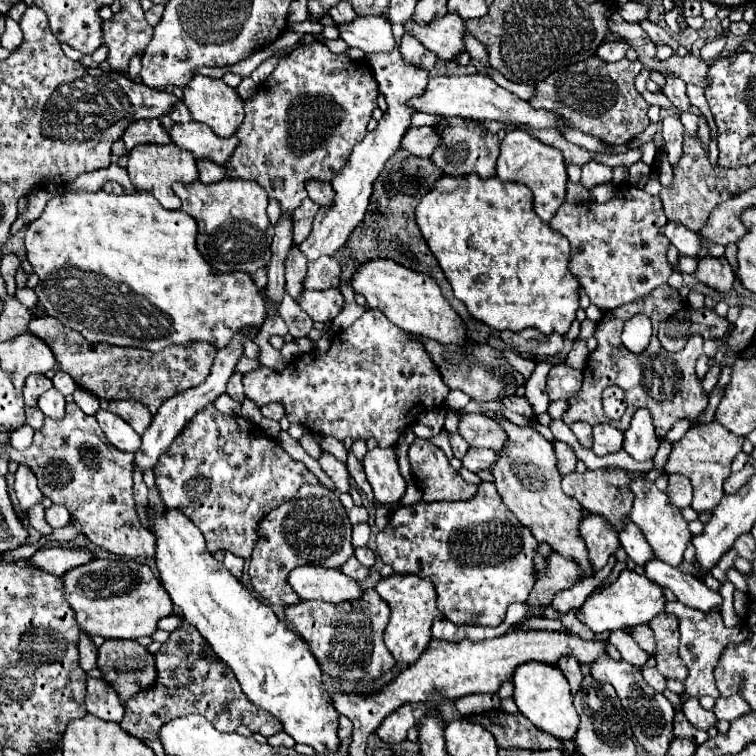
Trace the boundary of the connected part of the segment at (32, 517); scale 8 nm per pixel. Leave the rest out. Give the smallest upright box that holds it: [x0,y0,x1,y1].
[28,504,52,536]

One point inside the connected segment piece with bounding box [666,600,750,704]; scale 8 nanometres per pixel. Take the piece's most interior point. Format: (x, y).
(703, 636)

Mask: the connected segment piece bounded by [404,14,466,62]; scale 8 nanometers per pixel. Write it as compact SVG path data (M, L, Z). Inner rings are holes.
M446 14L442 20L436 20L428 26L418 26L412 20L404 24L408 32L418 36L422 44L432 50L440 60L448 62L458 58L462 52L466 52L464 46L464 20L458 14Z

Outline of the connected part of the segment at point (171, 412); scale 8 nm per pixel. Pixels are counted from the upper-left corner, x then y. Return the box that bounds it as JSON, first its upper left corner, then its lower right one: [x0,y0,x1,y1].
[136,340,242,472]

